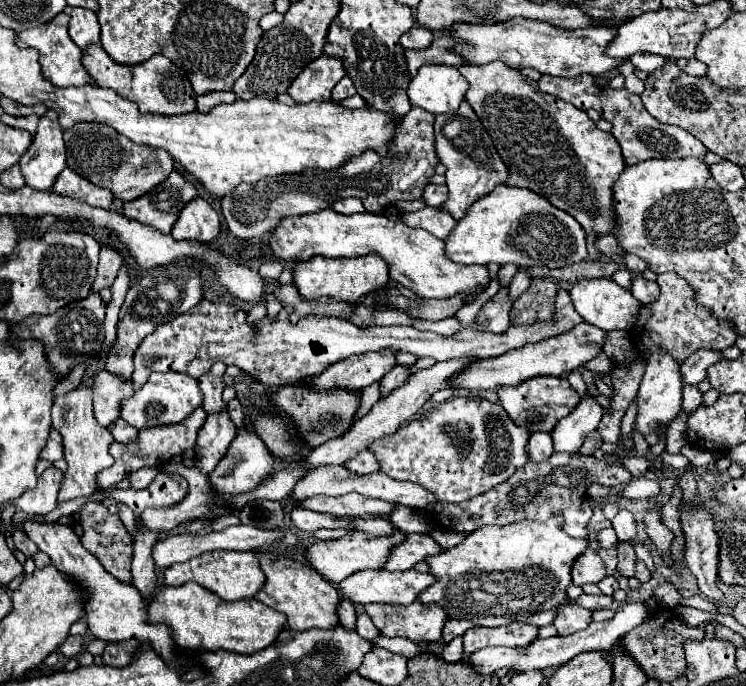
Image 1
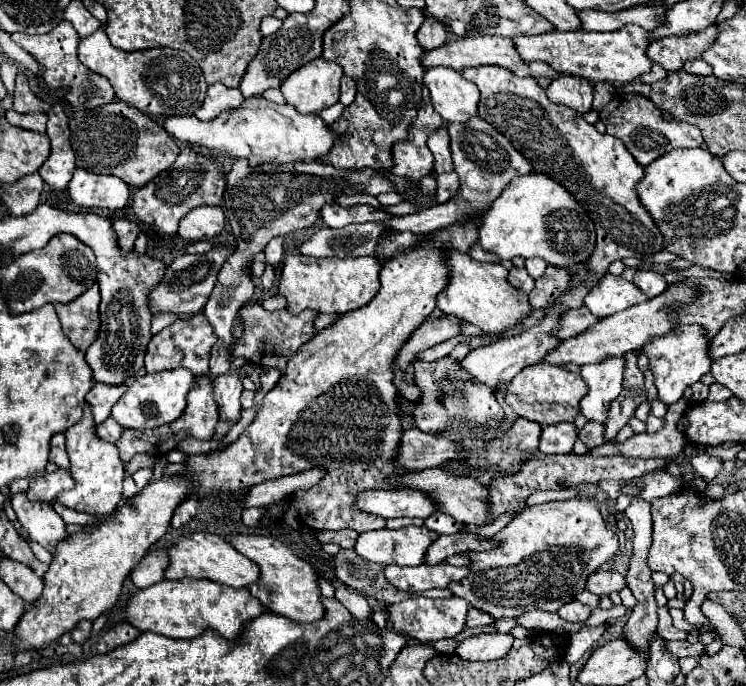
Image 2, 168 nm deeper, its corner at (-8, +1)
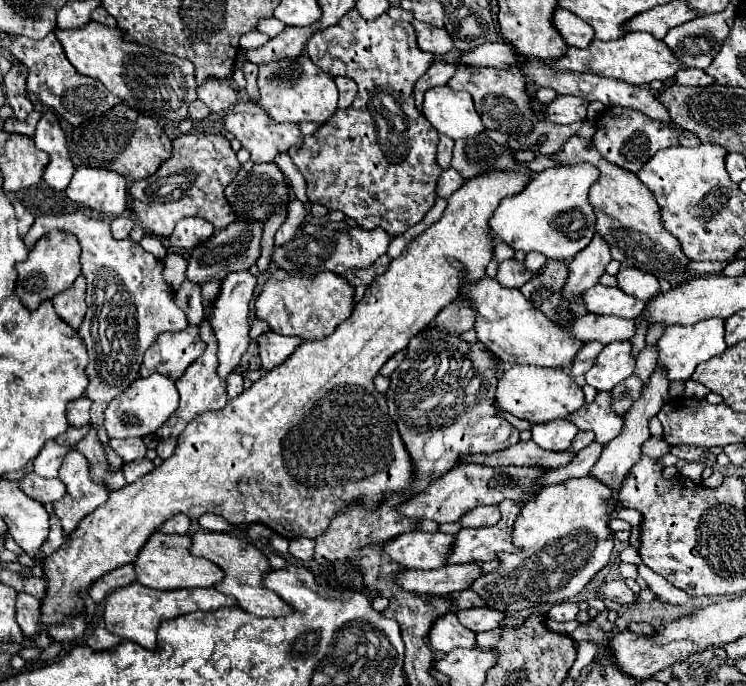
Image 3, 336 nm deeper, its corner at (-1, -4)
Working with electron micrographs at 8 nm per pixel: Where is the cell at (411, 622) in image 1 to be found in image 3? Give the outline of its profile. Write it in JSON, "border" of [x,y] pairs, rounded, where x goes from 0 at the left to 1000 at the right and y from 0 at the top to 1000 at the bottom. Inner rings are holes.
{"border":[[[598,895],[587,901],[587,907],[576,918],[576,942],[584,950],[601,953],[606,945],[635,945],[638,924],[619,913],[611,895]]]}

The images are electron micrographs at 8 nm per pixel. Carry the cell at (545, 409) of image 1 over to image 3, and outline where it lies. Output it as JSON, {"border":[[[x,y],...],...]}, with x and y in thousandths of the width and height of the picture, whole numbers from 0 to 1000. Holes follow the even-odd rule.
{"border":[[[686,531],[668,551],[665,566],[665,592],[676,601],[684,601],[694,609],[702,609],[713,618],[727,618],[748,609],[761,609],[769,598],[783,589],[783,571],[772,554],[751,536],[721,536],[721,534],[694,534]]]}

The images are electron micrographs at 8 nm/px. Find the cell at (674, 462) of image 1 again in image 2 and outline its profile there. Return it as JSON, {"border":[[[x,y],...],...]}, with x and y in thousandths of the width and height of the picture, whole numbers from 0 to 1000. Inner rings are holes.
{"border":[[[942,660],[942,663],[932,663],[932,666],[926,666],[924,675],[926,675],[926,681],[932,684],[932,690],[934,690],[937,695],[950,698],[950,701],[956,701],[956,695],[966,687],[966,678],[969,678],[966,669],[950,666],[950,663],[945,663],[945,660]]]}

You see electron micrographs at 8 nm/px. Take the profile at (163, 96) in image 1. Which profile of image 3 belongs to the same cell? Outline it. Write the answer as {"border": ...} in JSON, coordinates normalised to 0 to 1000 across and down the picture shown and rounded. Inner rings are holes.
{"border":[[[118,32],[102,44],[75,41],[94,93],[113,111],[131,114],[150,137],[161,140],[166,152],[201,172],[225,172],[241,178],[249,172],[252,155],[263,146],[260,93],[255,87],[220,79],[214,73],[169,58],[161,41],[145,41],[131,32]]]}

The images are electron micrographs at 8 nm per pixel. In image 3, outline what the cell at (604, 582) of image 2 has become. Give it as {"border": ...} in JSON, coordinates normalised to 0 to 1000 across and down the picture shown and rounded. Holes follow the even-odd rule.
{"border":[[[820,845],[820,848],[812,848],[807,857],[804,857],[804,866],[818,872],[820,878],[826,880],[834,880],[834,883],[842,883],[842,880],[850,880],[853,878],[853,866],[836,851],[836,845]]]}

